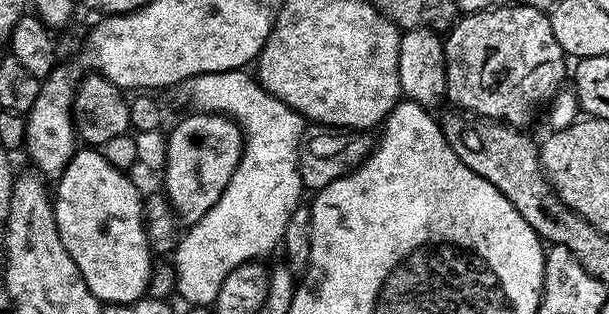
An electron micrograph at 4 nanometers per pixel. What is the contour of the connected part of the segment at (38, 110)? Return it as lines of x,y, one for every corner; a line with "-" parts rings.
62,66
55,67
49,76
41,81
38,97
30,112
25,113
26,142
24,152
30,155
35,169
43,177
57,178
68,166
76,151
76,129
74,126
74,93
76,76
65,72

